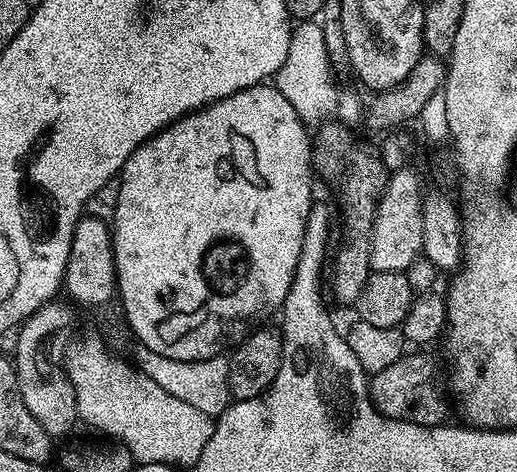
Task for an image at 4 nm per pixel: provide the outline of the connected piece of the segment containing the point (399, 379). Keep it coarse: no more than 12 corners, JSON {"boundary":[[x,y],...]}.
{"boundary":[[427,352],[404,353],[370,375],[386,418],[448,421],[448,395]]}

